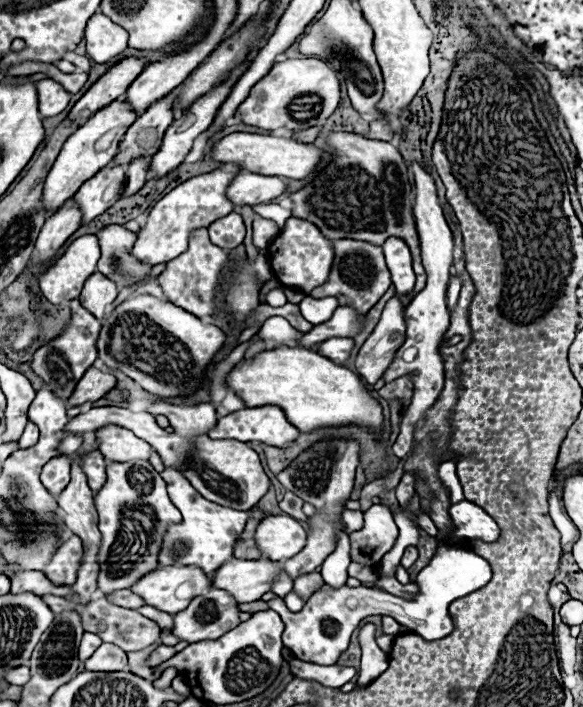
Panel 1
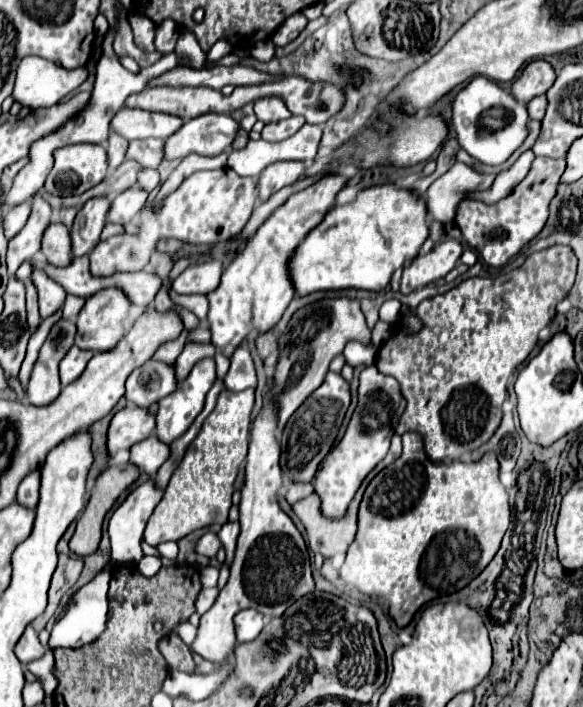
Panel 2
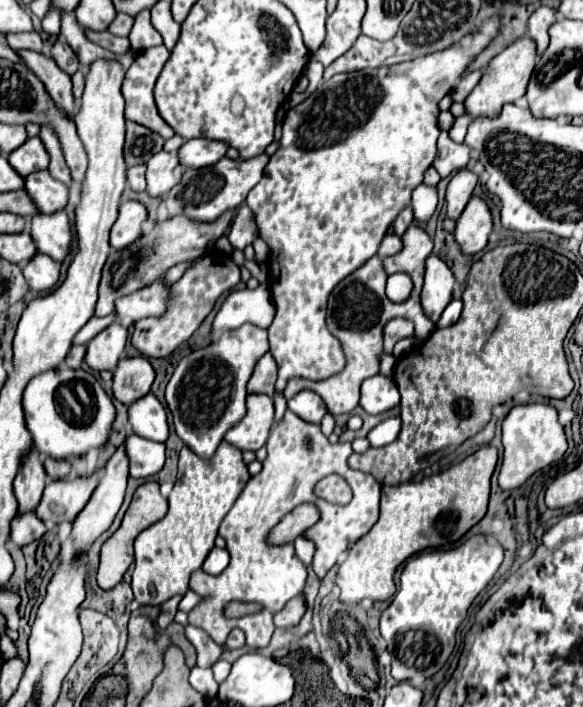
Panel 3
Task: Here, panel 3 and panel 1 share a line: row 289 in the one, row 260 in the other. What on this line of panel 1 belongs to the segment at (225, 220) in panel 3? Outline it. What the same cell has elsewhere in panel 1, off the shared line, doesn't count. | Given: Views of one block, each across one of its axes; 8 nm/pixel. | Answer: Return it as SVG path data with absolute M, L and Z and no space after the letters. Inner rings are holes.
M110 224L98 232L102 258L98 260L98 272L112 280L118 288L132 286L150 276L152 266L140 262L130 254L138 234L126 230L124 226Z

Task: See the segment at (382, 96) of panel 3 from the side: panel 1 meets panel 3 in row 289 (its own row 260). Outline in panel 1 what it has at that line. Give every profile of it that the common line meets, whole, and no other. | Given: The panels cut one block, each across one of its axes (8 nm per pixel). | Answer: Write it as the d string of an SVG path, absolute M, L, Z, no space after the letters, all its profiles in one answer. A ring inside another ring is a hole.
M290 218L280 230L278 238L270 244L266 256L270 260L276 278L284 286L298 288L304 294L310 294L314 288L328 282L332 260L334 260L334 248L332 242L326 236L322 236L322 232L312 222L302 218Z

